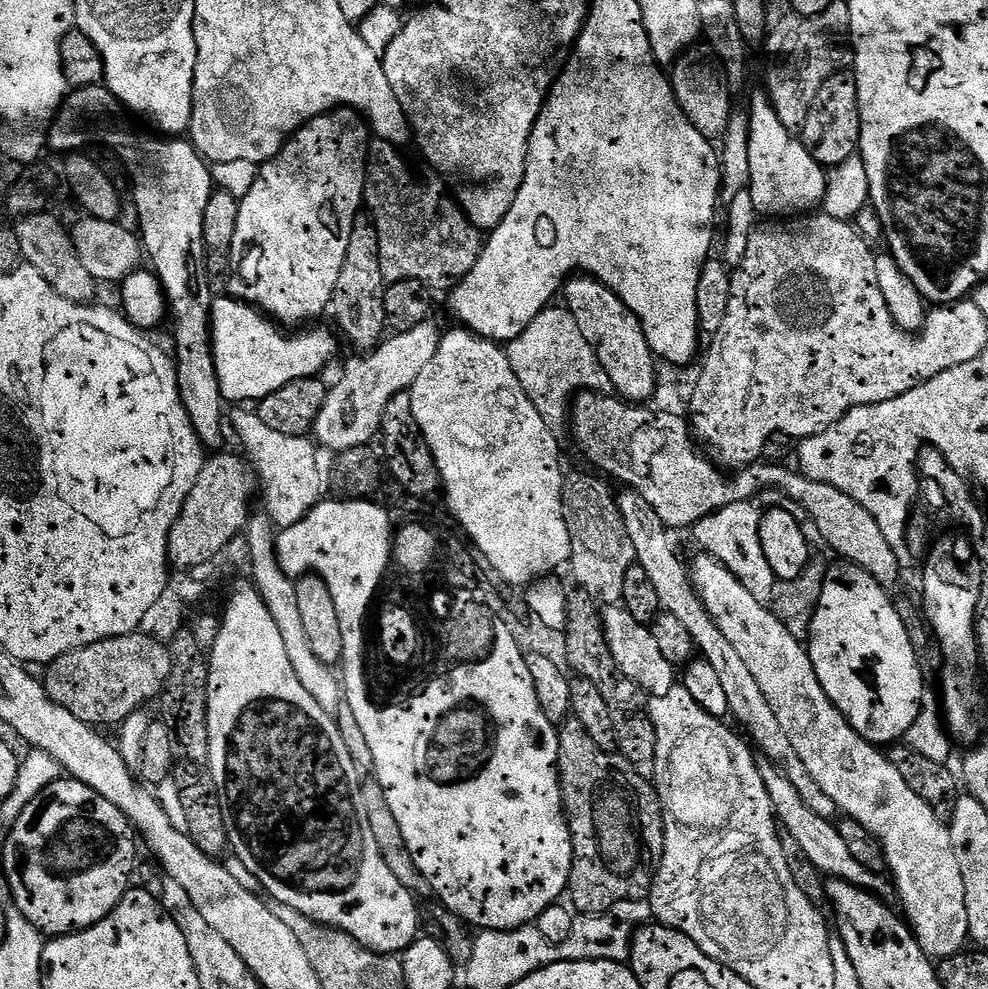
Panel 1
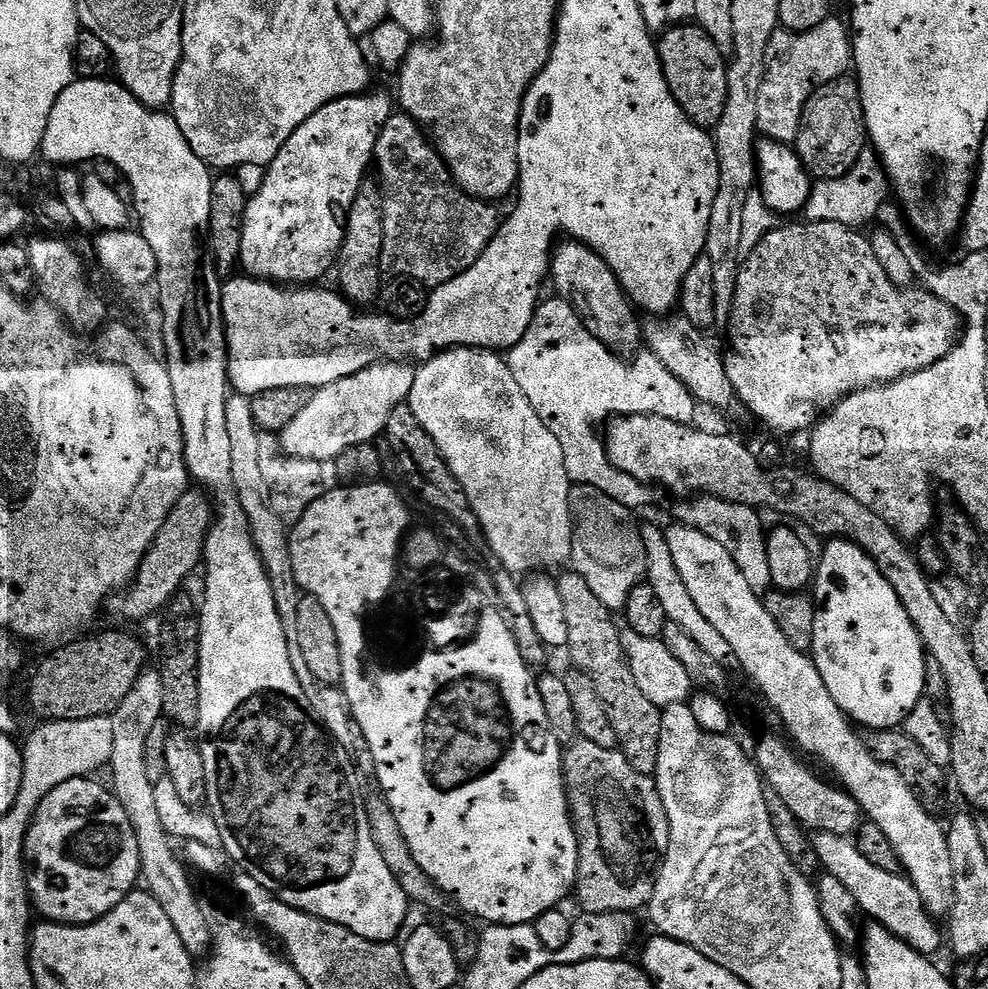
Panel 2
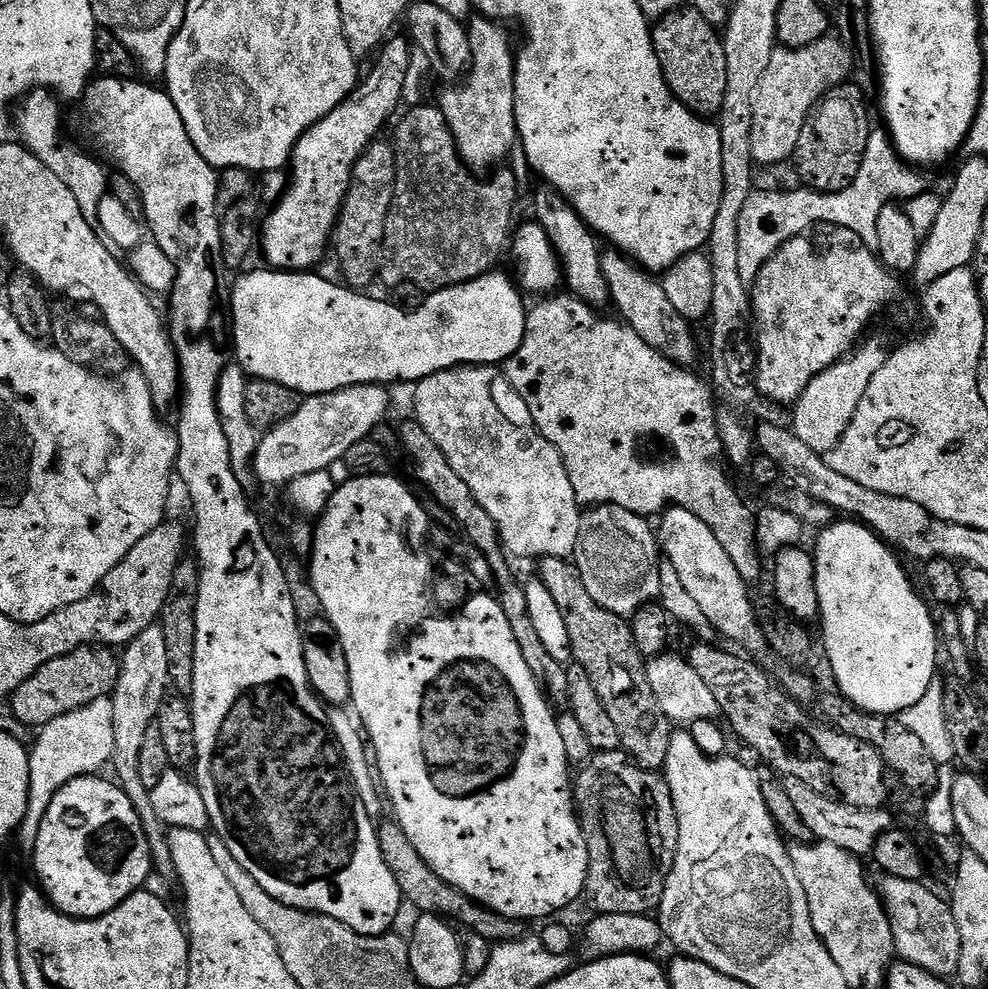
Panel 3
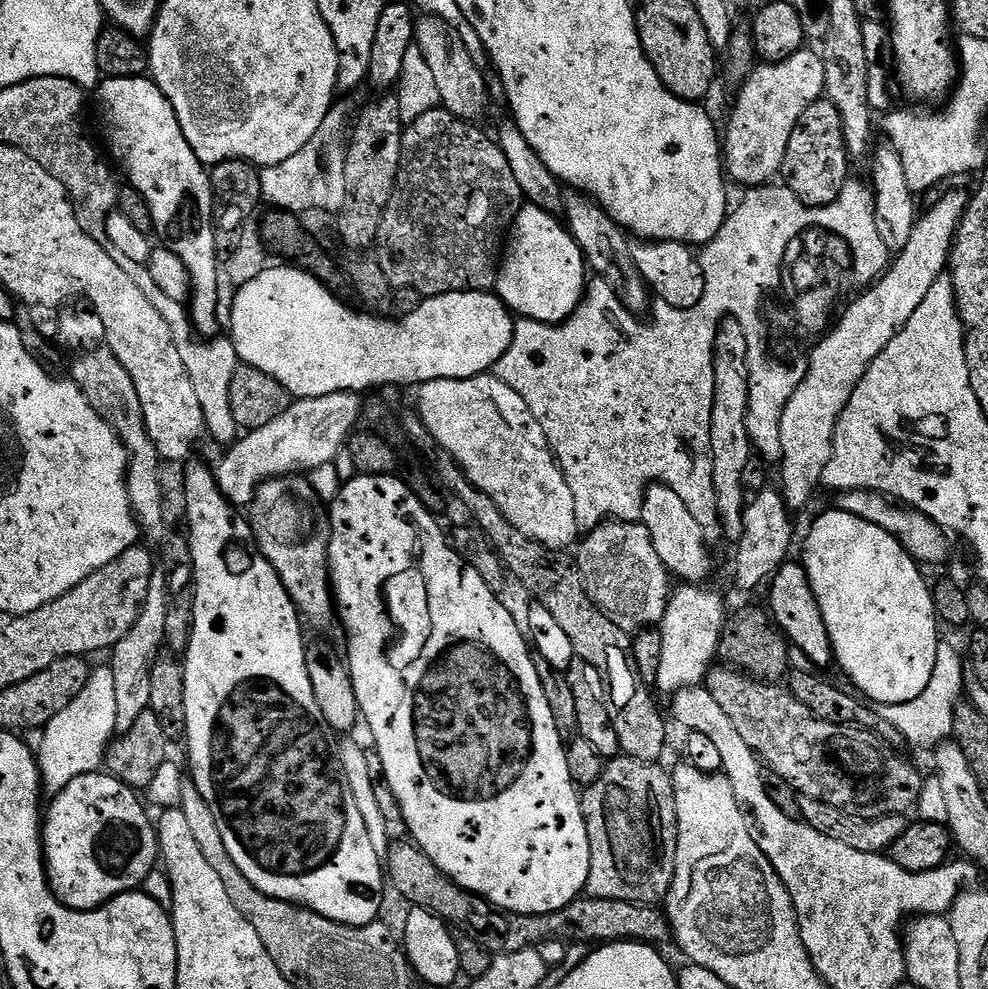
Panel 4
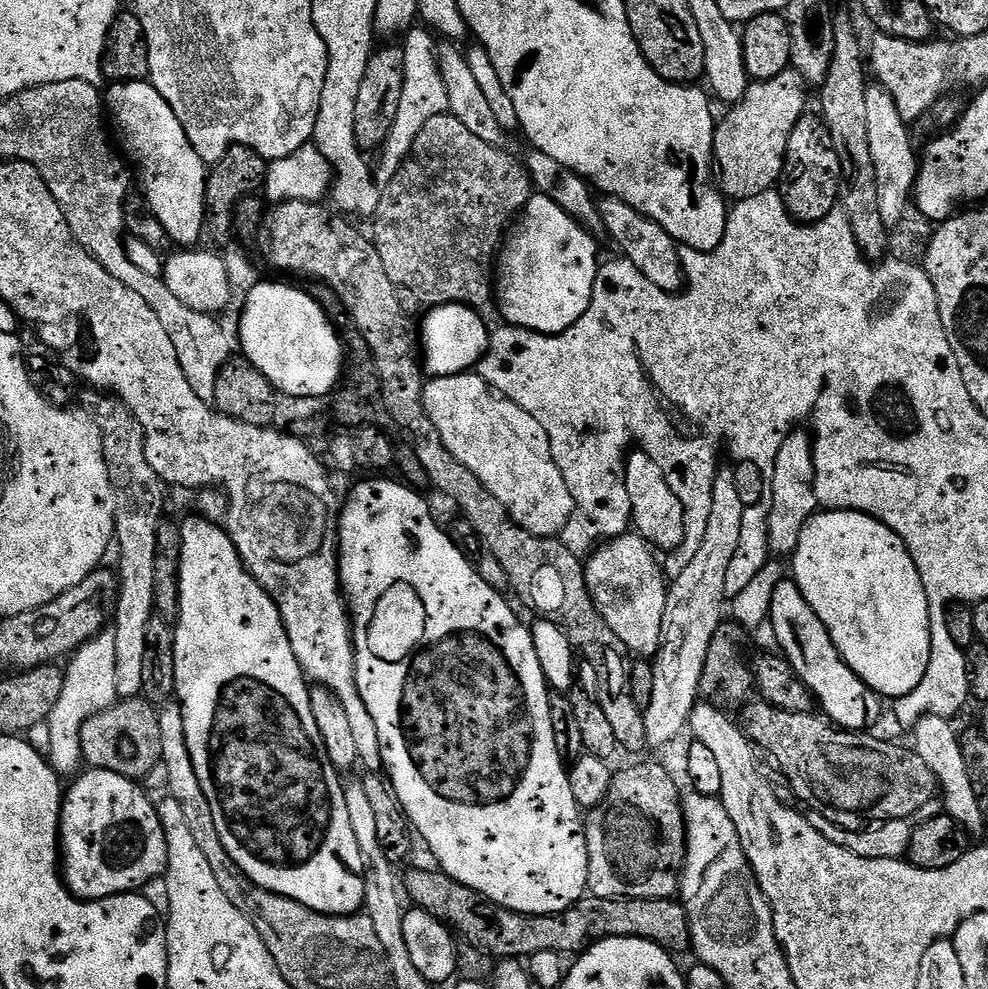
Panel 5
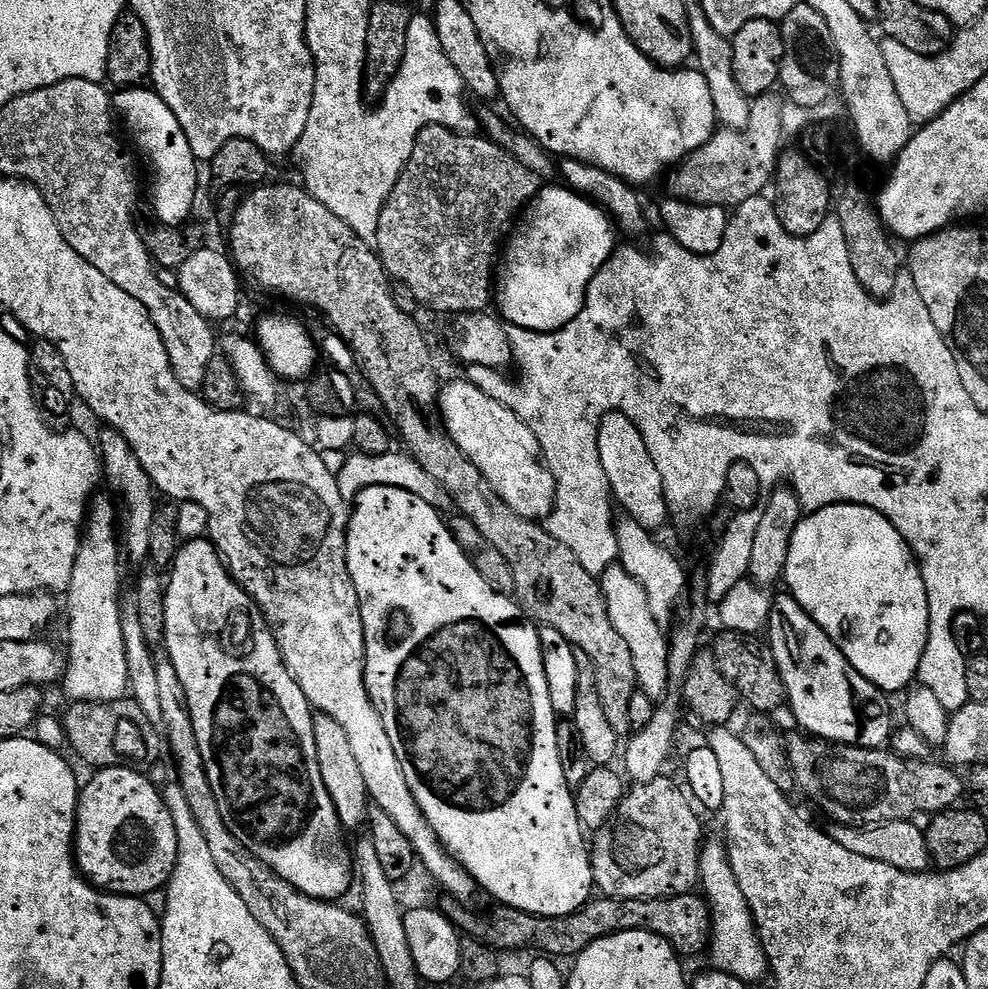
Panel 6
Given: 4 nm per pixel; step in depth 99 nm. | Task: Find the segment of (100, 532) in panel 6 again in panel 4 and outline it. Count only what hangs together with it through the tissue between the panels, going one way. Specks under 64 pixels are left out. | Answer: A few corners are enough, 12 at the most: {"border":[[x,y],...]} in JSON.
{"border":[[111,667],[42,730],[49,797],[101,771],[117,735]]}

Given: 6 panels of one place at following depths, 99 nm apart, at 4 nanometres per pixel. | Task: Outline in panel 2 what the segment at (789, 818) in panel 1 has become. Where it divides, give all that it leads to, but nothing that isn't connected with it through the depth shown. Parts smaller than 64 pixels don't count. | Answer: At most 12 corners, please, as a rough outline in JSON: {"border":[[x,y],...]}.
{"border":[[817,832],[820,867],[857,907],[932,958],[946,940],[907,875]]}

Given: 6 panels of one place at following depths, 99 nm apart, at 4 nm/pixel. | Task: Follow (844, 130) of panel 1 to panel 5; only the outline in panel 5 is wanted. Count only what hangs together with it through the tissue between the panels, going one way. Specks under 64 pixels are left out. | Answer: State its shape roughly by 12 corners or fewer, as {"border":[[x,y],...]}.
{"border":[[819,115],[794,126],[778,191],[805,225],[840,199],[842,166]]}

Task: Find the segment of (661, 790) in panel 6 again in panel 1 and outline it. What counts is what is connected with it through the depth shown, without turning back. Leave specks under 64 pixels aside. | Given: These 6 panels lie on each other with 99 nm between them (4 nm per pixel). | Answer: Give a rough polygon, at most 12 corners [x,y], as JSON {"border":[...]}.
{"border":[[569,718],[556,766],[580,914],[651,893],[653,781]]}

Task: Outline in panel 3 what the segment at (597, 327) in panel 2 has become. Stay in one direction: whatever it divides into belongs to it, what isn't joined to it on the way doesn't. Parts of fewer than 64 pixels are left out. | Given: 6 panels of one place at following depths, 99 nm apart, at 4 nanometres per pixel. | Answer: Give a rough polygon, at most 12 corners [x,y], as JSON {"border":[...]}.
{"border":[[540,186],[535,223],[546,230],[567,291],[607,305],[602,246],[588,223]]}

